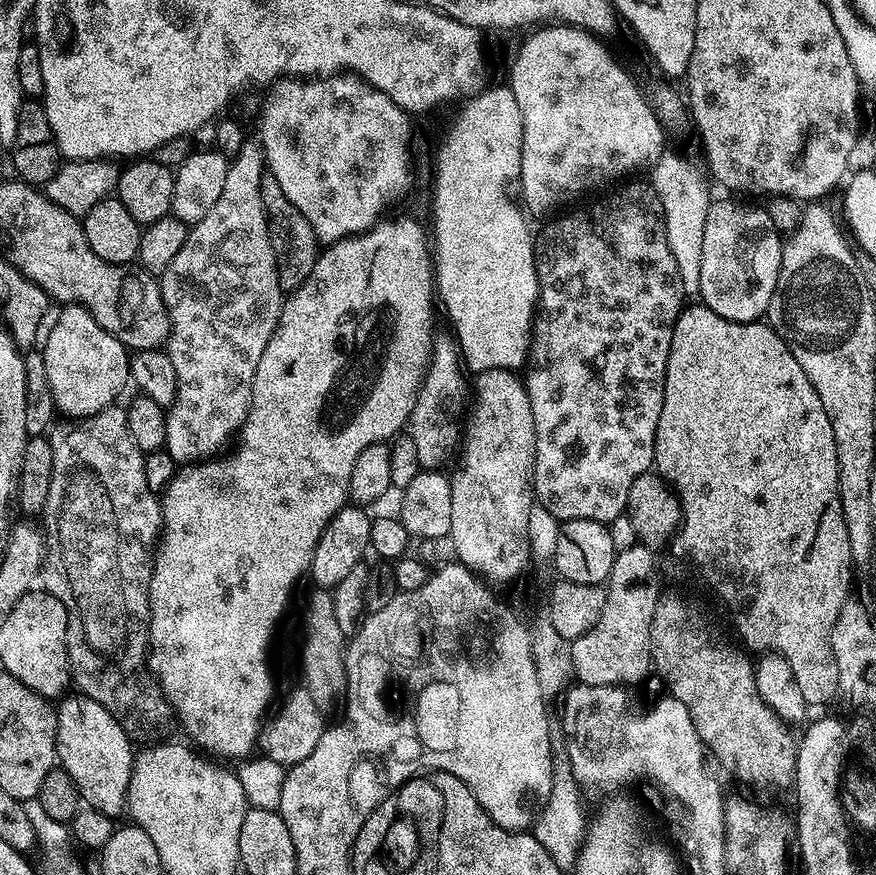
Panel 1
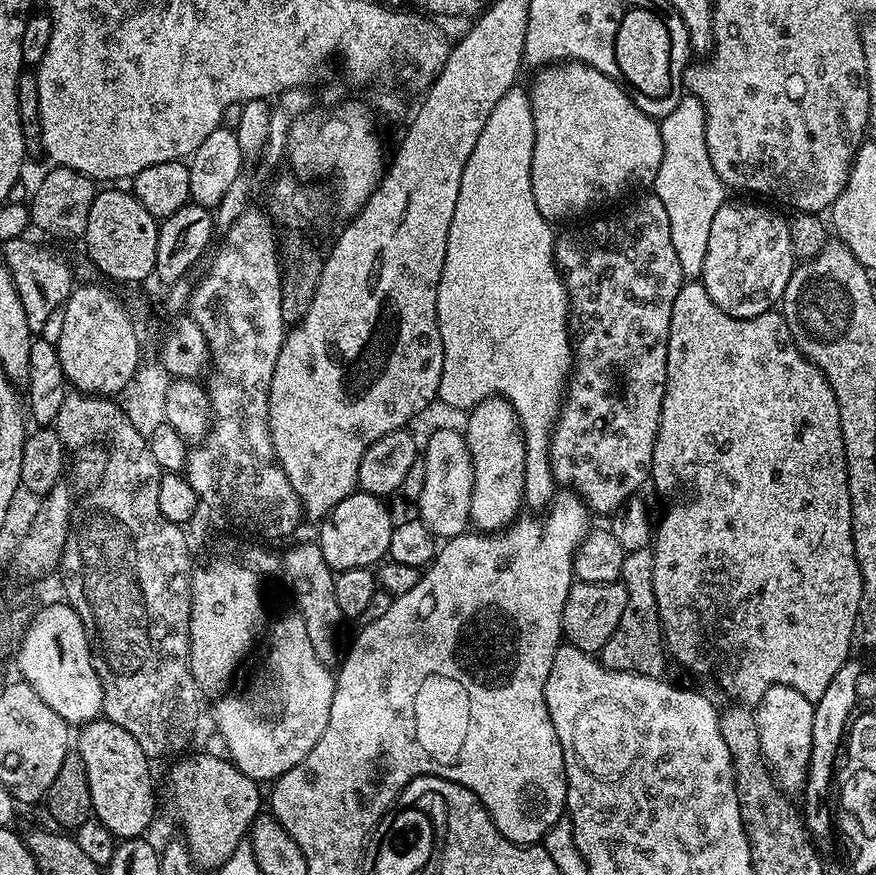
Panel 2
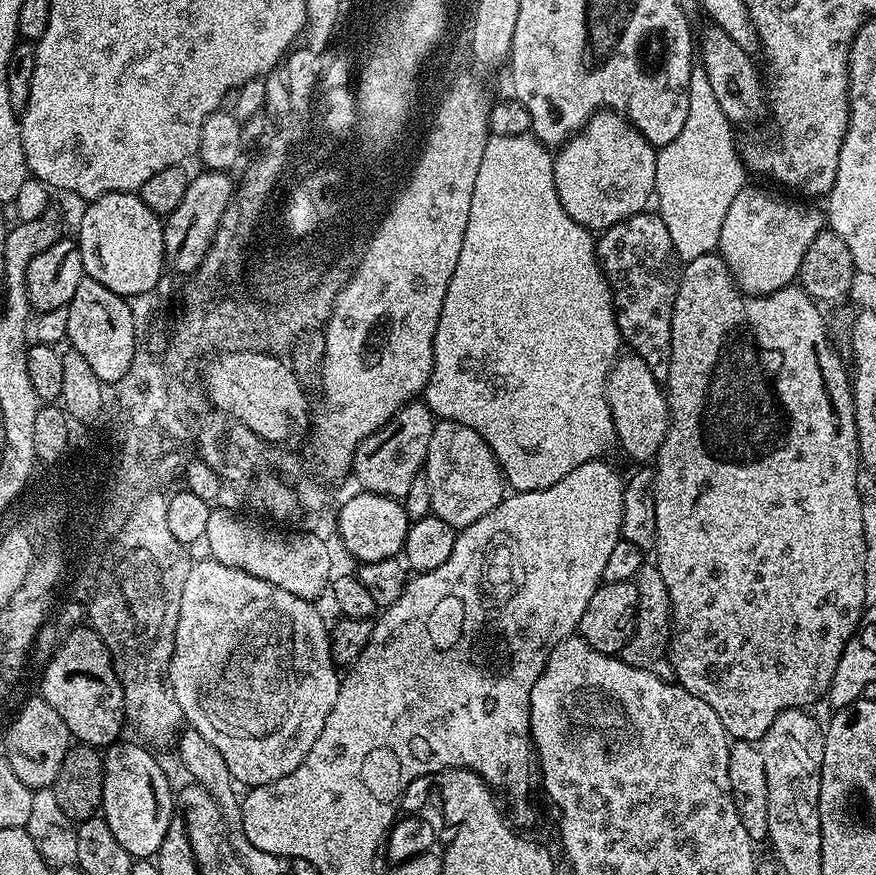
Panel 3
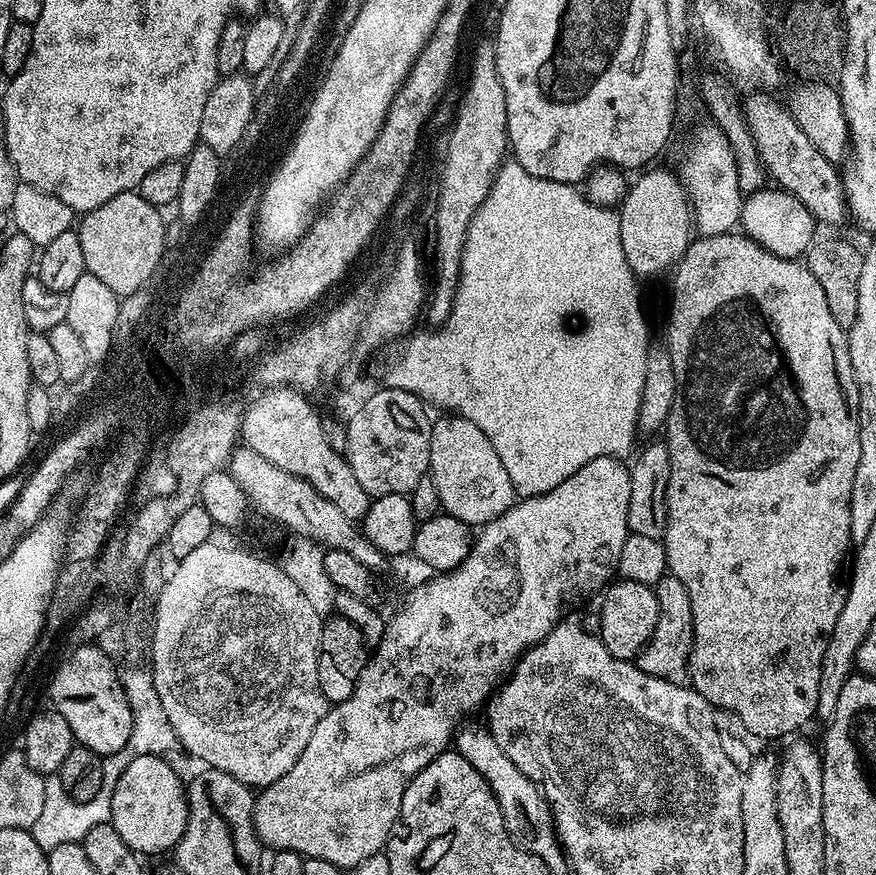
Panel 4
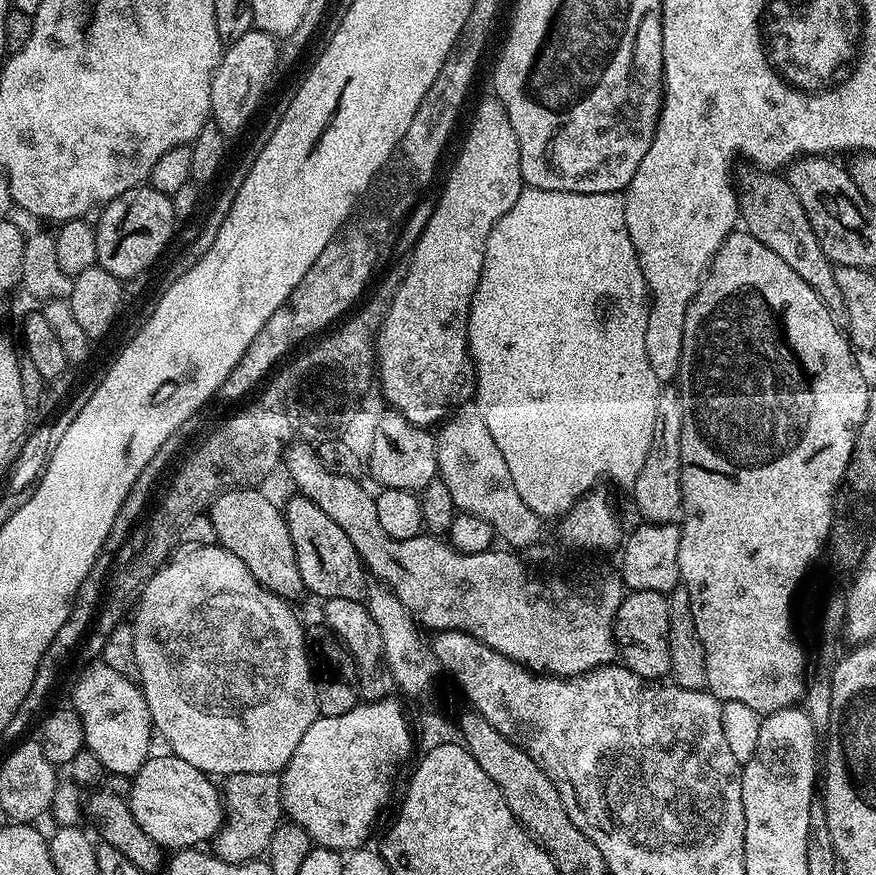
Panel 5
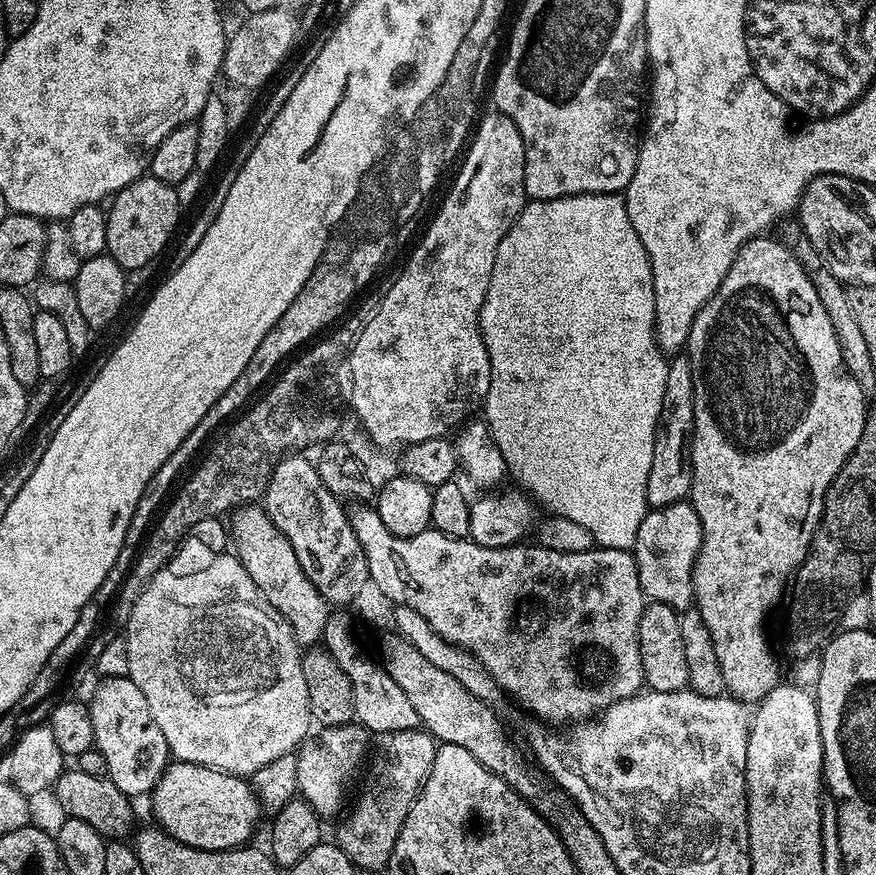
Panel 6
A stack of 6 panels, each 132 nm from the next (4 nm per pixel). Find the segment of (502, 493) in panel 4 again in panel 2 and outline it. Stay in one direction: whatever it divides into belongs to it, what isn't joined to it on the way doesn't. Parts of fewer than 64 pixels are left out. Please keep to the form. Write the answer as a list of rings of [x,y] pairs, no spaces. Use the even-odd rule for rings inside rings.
[[[440,428],[422,448],[422,463],[426,470],[426,482],[422,482],[422,494],[418,501],[418,519],[427,526],[437,538],[463,536],[469,531],[470,494],[474,474],[468,443],[464,441],[463,431]]]

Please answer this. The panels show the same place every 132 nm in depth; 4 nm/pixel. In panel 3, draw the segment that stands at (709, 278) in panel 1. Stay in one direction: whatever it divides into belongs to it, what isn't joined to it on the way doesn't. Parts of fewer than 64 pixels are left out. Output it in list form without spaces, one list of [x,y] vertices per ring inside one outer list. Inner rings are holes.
[[[746,184],[728,208],[720,232],[718,254],[731,270],[741,292],[745,295],[765,296],[766,293],[789,287],[799,277],[802,257],[810,242],[823,228],[824,218],[821,213],[819,215],[814,209],[782,196],[776,197],[764,188]]]

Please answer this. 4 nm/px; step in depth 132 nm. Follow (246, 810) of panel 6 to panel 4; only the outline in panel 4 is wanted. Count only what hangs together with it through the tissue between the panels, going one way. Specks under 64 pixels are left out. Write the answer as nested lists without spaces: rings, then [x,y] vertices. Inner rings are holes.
[[[163,755],[131,757],[114,787],[111,823],[122,842],[141,857],[171,853],[188,821],[188,797],[180,776]]]

